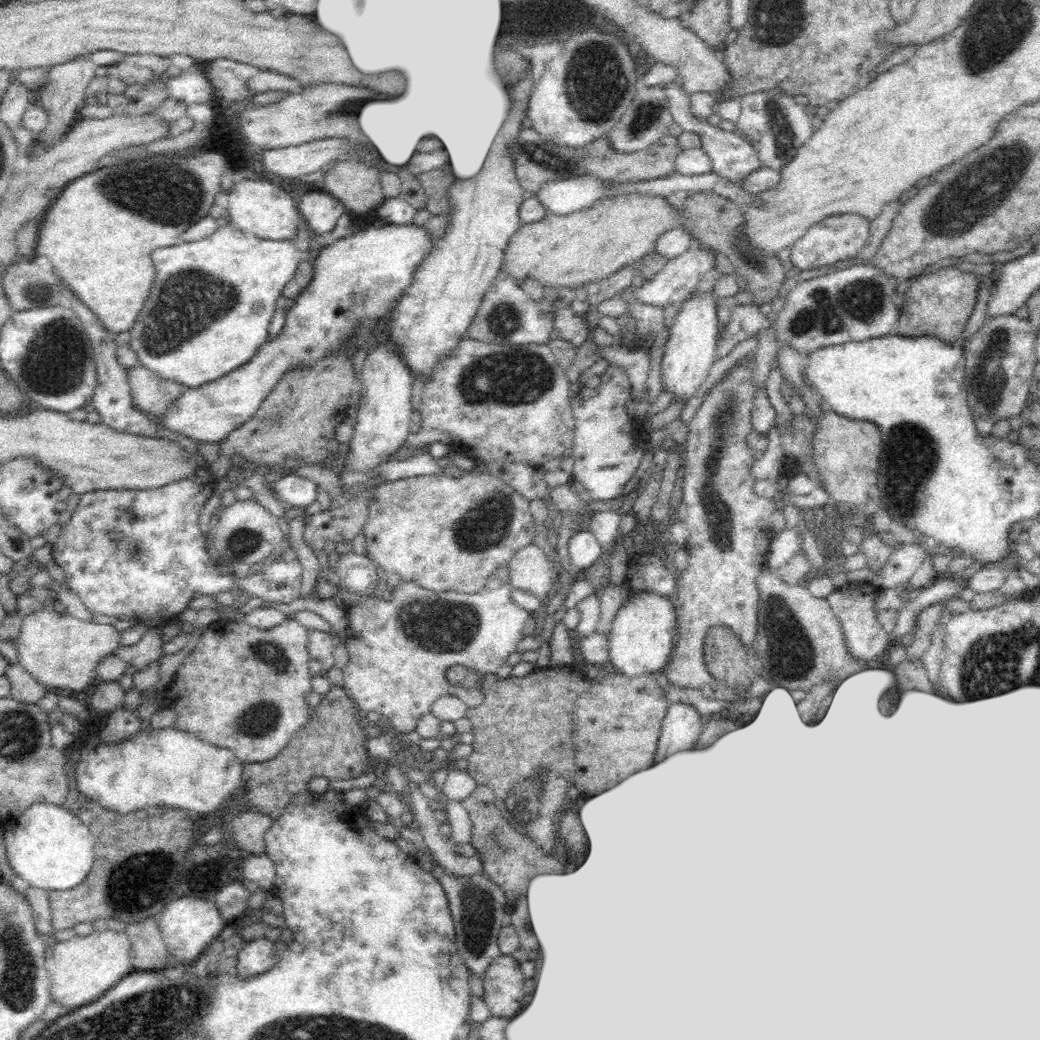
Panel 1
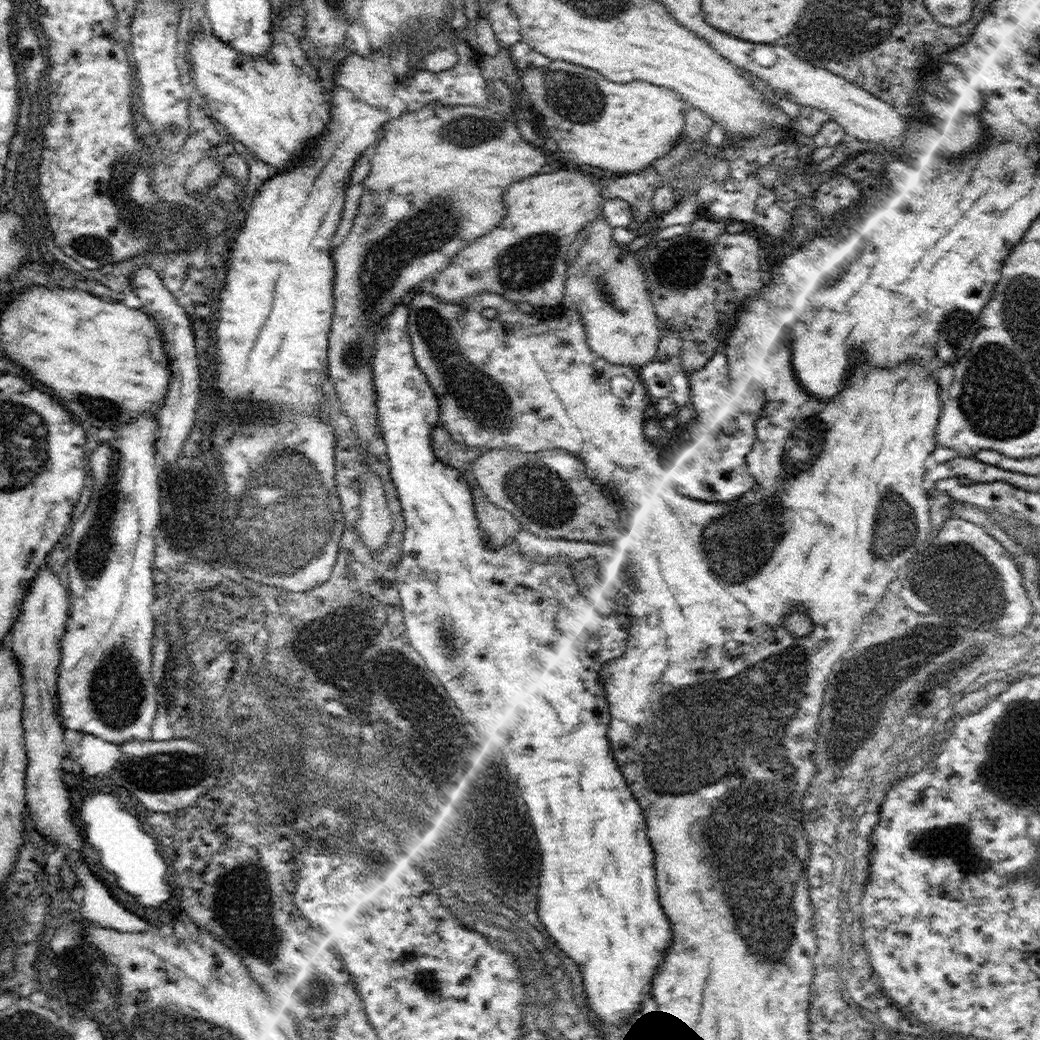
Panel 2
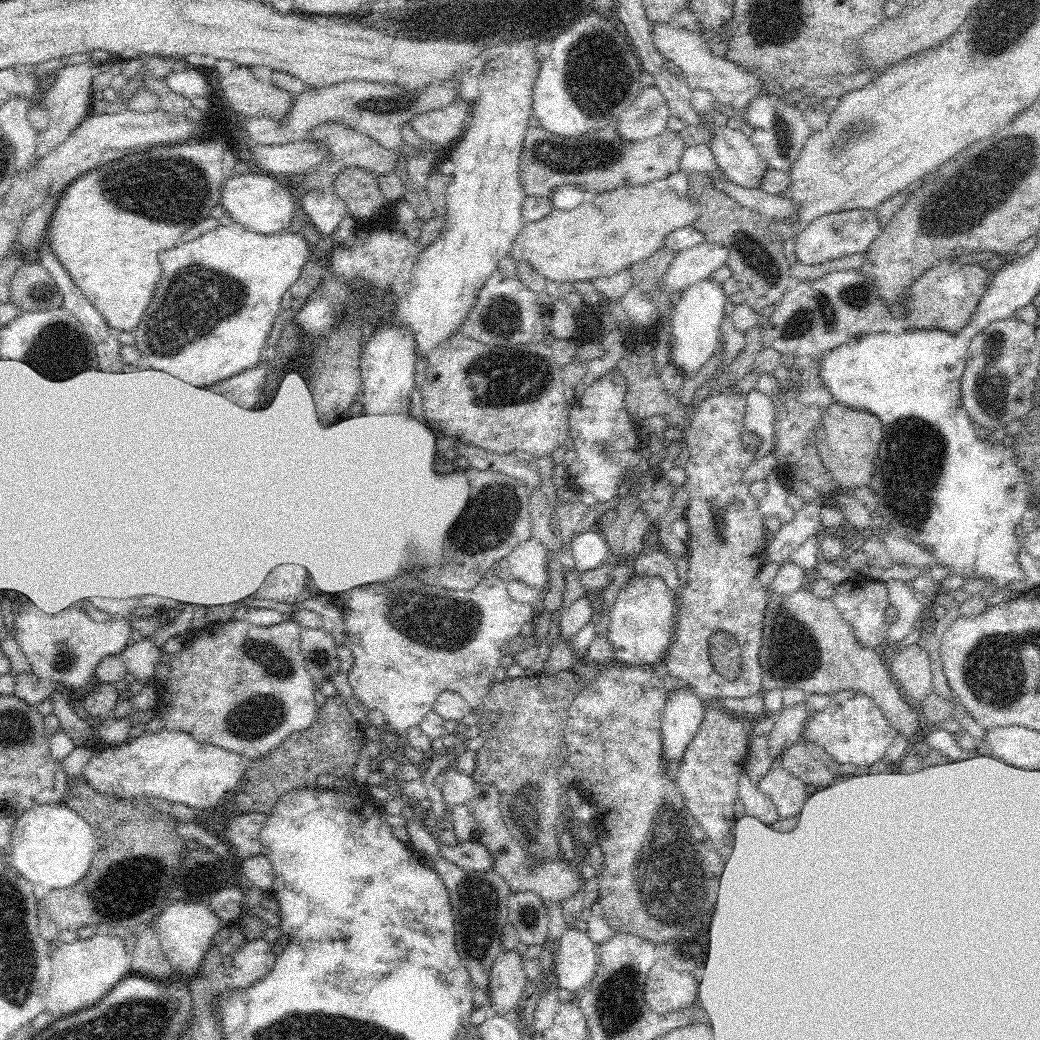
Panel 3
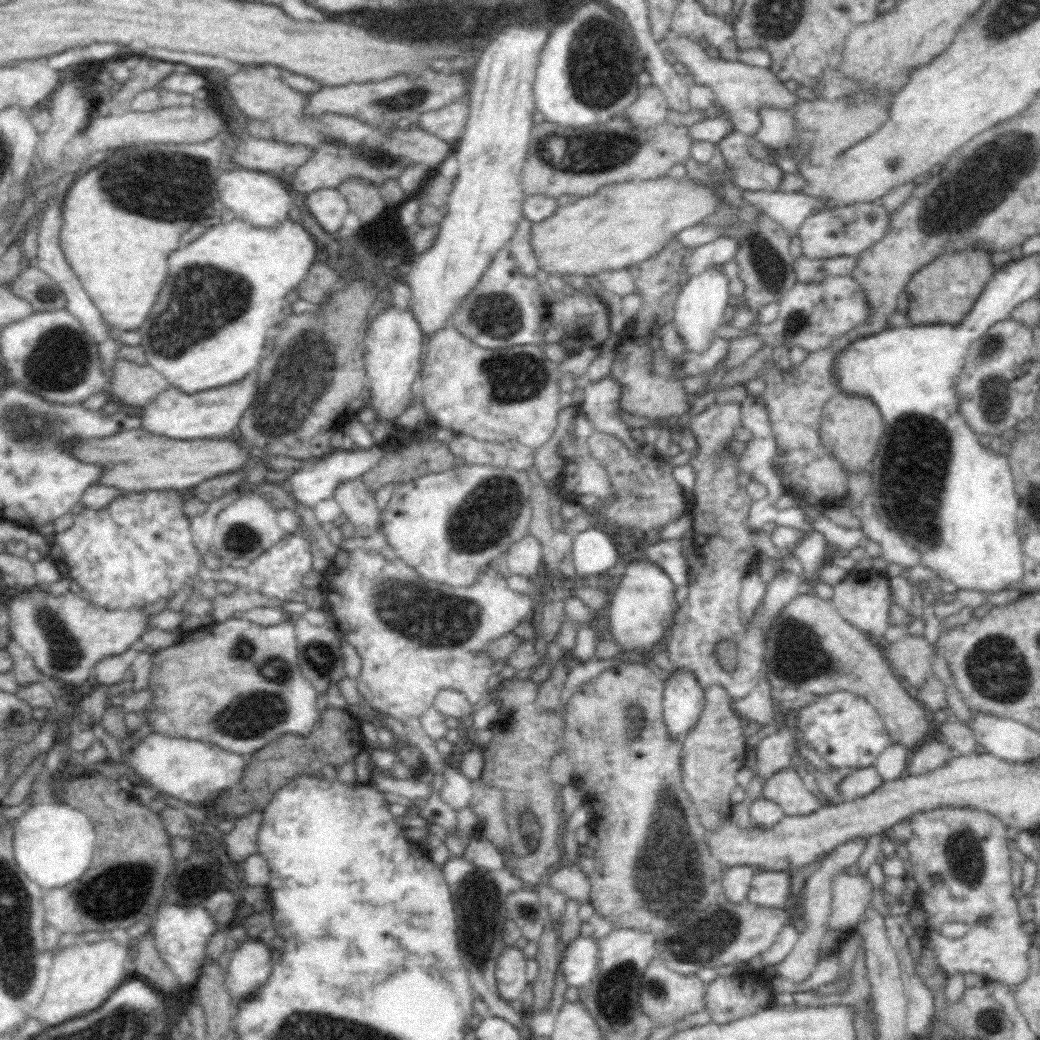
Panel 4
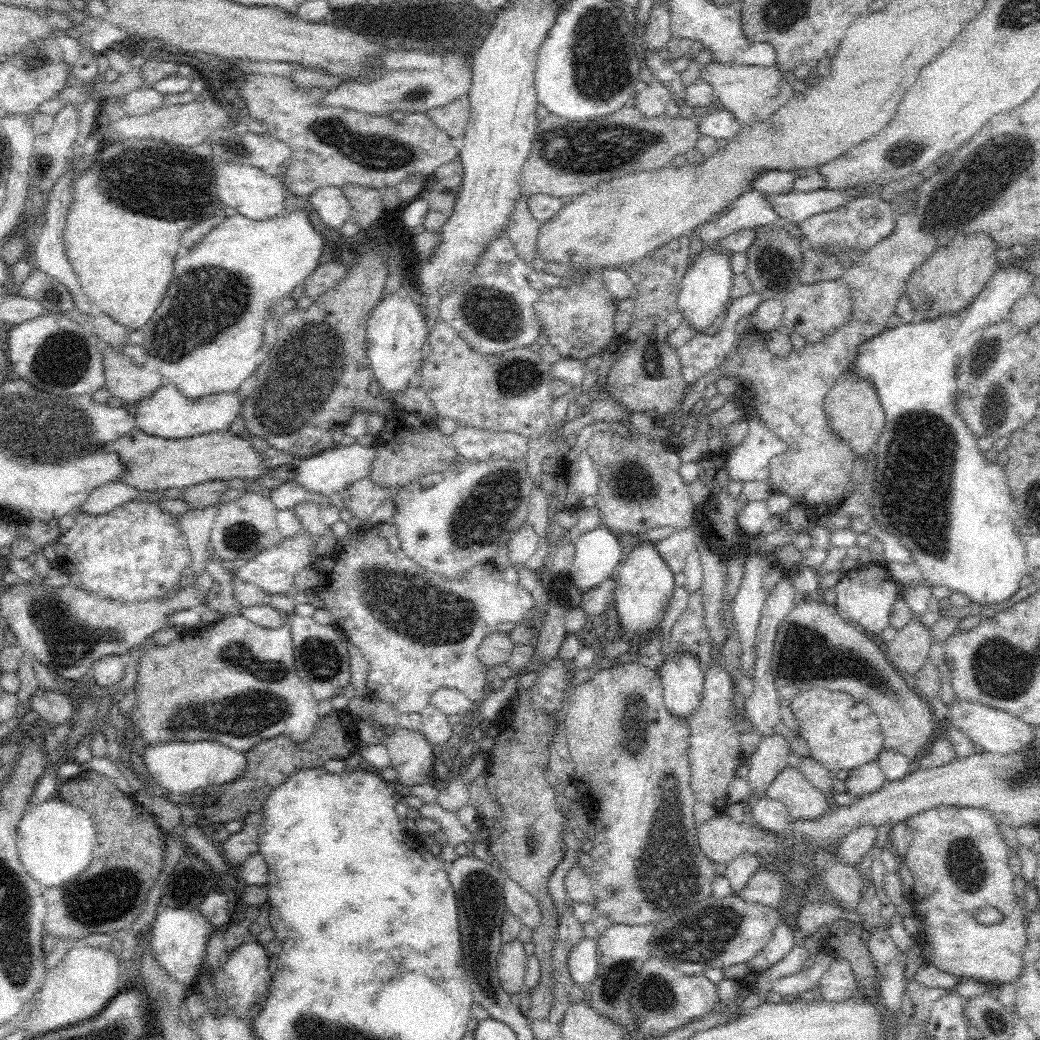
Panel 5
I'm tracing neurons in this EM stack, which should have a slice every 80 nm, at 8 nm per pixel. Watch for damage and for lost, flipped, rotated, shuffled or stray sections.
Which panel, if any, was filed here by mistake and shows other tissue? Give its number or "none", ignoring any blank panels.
2

